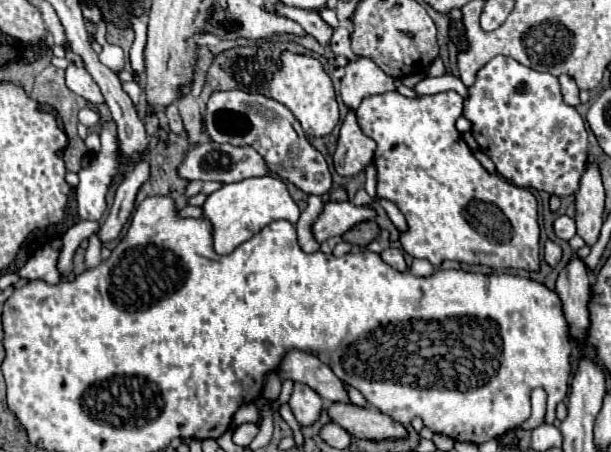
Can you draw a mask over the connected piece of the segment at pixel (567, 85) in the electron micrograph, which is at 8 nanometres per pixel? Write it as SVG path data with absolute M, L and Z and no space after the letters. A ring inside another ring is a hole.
M560 75L558 77L560 79L560 85L562 85L562 95L564 95L564 101L568 103L568 105L580 105L580 99L578 99L578 85L576 85L576 81L572 79L572 77L568 77L568 75Z

